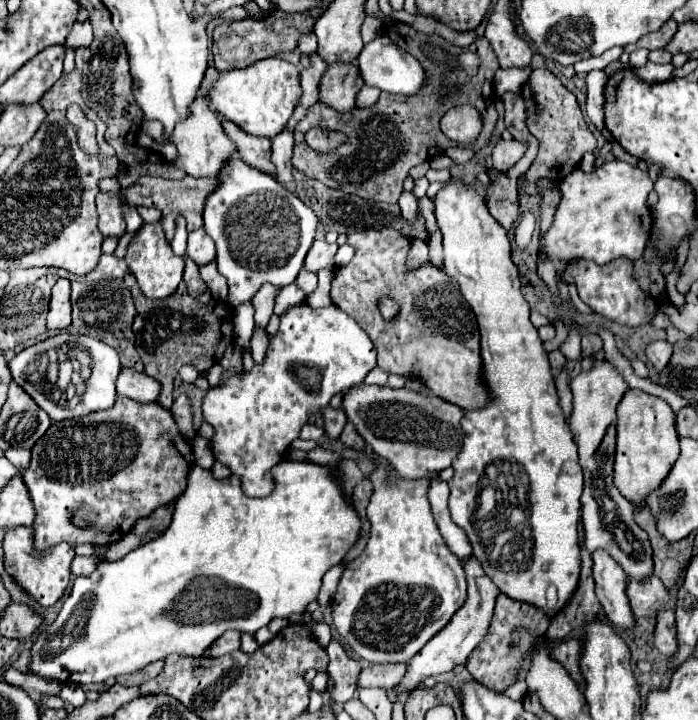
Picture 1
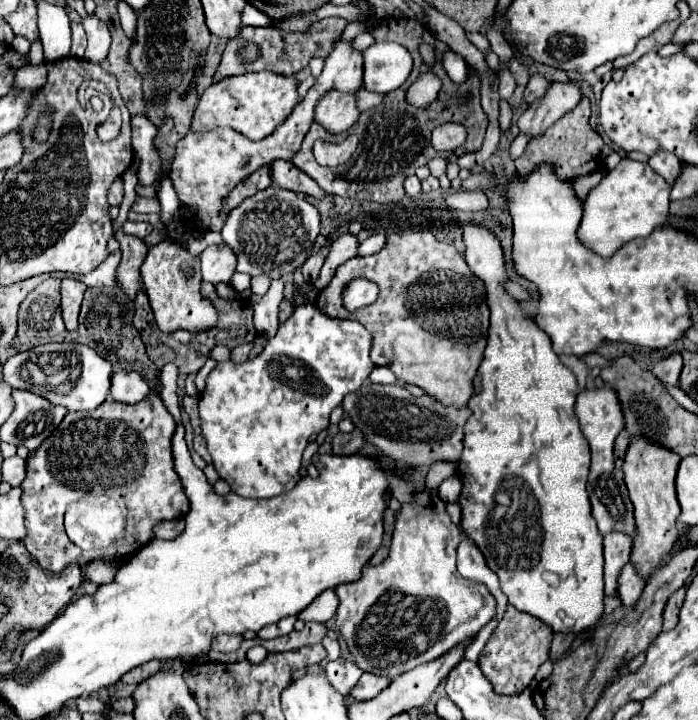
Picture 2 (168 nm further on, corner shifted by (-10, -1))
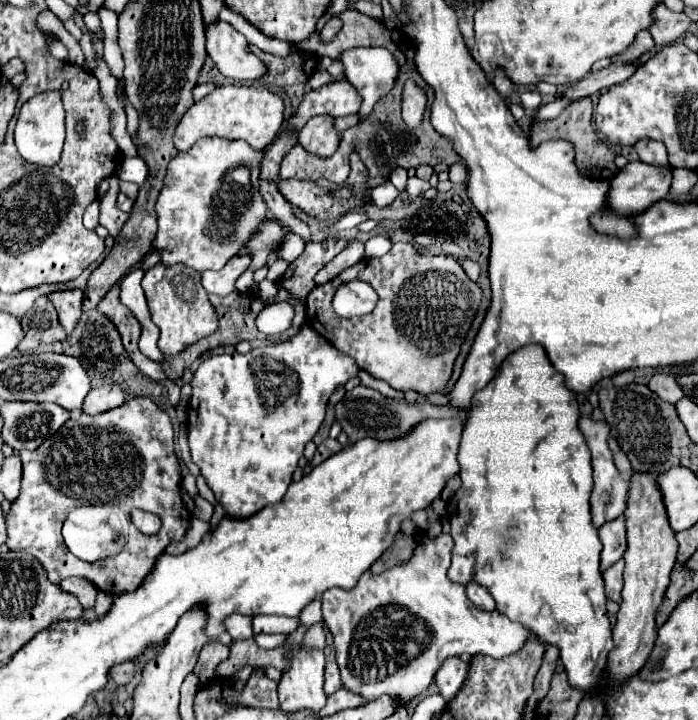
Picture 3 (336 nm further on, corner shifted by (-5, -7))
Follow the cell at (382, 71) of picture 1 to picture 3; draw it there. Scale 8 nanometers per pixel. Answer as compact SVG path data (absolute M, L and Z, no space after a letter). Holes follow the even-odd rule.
M359 47L343 53L341 63L345 67L347 81L363 97L361 119L371 113L373 105L387 95L399 77L399 65L393 53L385 47Z

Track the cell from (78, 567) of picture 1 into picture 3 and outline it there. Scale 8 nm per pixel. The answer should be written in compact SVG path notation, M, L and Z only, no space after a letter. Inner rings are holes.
M99 591L97 593L97 601L95 601L95 613L97 615L103 615L111 605L111 593L105 593L105 591Z

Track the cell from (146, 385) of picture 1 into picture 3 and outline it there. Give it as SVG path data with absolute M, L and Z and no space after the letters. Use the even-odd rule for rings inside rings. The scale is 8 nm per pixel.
M111 383L111 385L101 385L89 391L83 403L83 411L89 415L97 415L115 407L121 407L127 401L127 393L121 385Z

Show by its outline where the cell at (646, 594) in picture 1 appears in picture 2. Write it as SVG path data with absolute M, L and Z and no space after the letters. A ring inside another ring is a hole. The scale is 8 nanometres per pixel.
M626 563L620 571L620 577L618 577L618 597L620 597L622 605L634 607L642 595L644 583L646 581L634 571L634 567L630 563Z

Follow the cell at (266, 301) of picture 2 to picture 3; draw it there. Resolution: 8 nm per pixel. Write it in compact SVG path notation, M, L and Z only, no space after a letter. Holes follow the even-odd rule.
M277 259L269 265L269 273L267 273L267 279L281 279L285 269L289 267L289 263L285 259Z

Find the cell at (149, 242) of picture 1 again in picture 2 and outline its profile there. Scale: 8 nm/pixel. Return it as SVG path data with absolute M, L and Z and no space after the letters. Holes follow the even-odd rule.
M170 241L154 245L148 251L148 257L142 265L142 283L150 299L150 307L154 311L156 325L160 327L162 333L174 333L178 329L200 333L216 325L218 313L214 305L200 293L200 283L202 283L200 257L190 255L180 245Z

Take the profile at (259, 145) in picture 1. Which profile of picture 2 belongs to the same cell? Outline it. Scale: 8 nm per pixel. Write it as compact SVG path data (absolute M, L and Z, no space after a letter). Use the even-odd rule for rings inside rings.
M276 159L272 163L272 175L274 175L274 183L280 185L282 189L294 191L294 193L304 193L308 197L314 199L324 199L326 191L322 191L314 179L310 179L306 173L300 173L298 167L294 167L294 163L290 161L280 161Z

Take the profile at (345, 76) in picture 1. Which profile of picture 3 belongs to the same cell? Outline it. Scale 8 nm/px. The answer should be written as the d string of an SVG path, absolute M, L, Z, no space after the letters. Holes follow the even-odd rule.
M315 115L301 129L299 143L313 155L331 157L341 141L341 135L335 129L335 117Z

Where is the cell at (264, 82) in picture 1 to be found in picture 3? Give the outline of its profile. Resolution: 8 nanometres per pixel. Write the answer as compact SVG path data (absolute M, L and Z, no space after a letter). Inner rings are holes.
M235 83L235 85L221 85L201 101L193 103L183 119L179 121L175 129L173 143L179 151L187 151L193 147L193 143L201 137L223 137L223 139L243 139L253 149L265 149L273 143L277 137L281 125L283 125L283 97L251 83Z

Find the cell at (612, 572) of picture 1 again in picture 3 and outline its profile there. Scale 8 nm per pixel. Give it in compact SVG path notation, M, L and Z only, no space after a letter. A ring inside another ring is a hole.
M619 517L615 521L605 523L599 529L599 539L603 543L603 551L601 551L601 573L605 569L609 569L613 563L617 563L625 549L627 549L627 539L625 539L625 519Z

